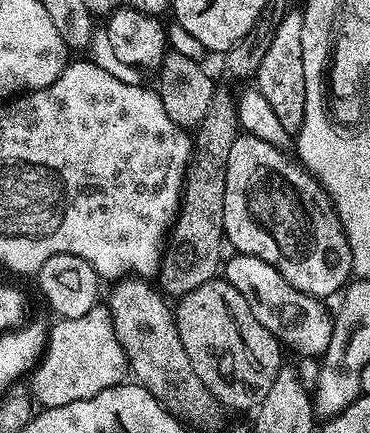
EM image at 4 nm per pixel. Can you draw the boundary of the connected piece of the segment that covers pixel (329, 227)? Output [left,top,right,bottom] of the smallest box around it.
[223,133,353,301]

